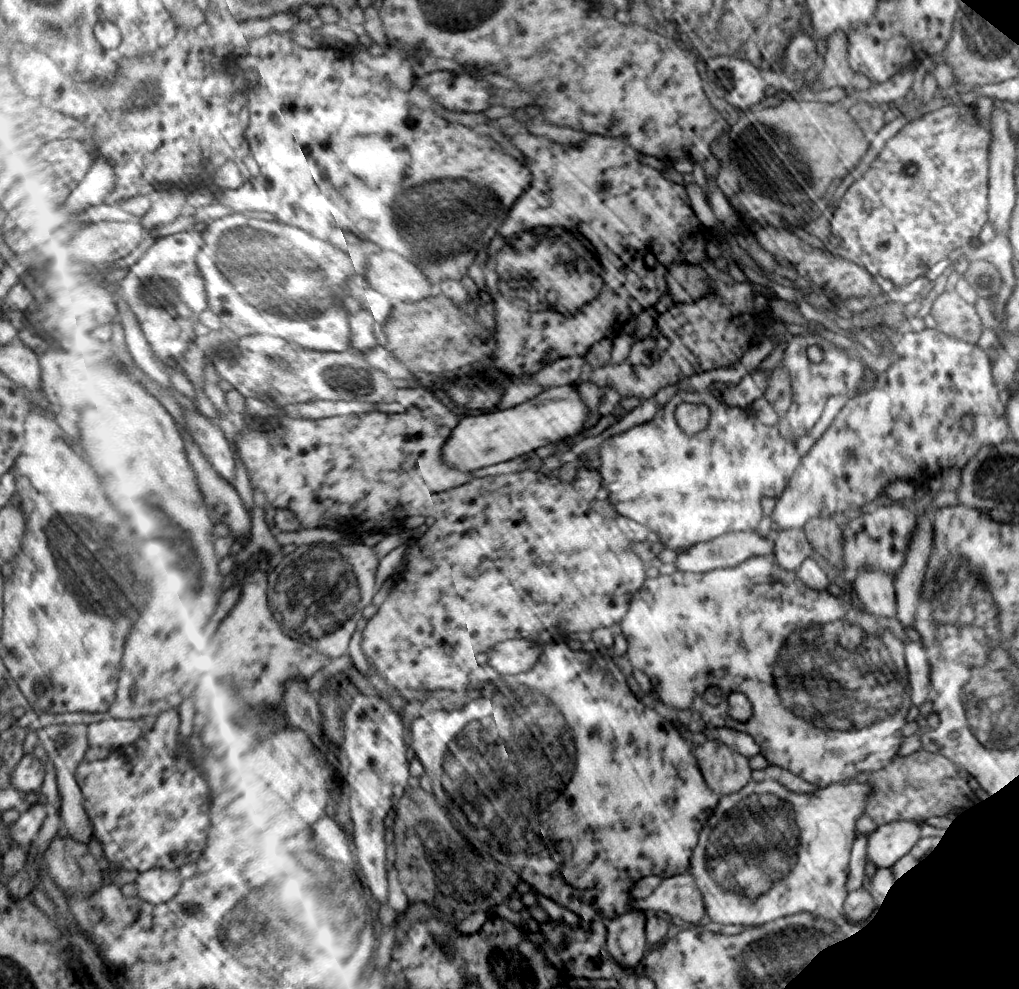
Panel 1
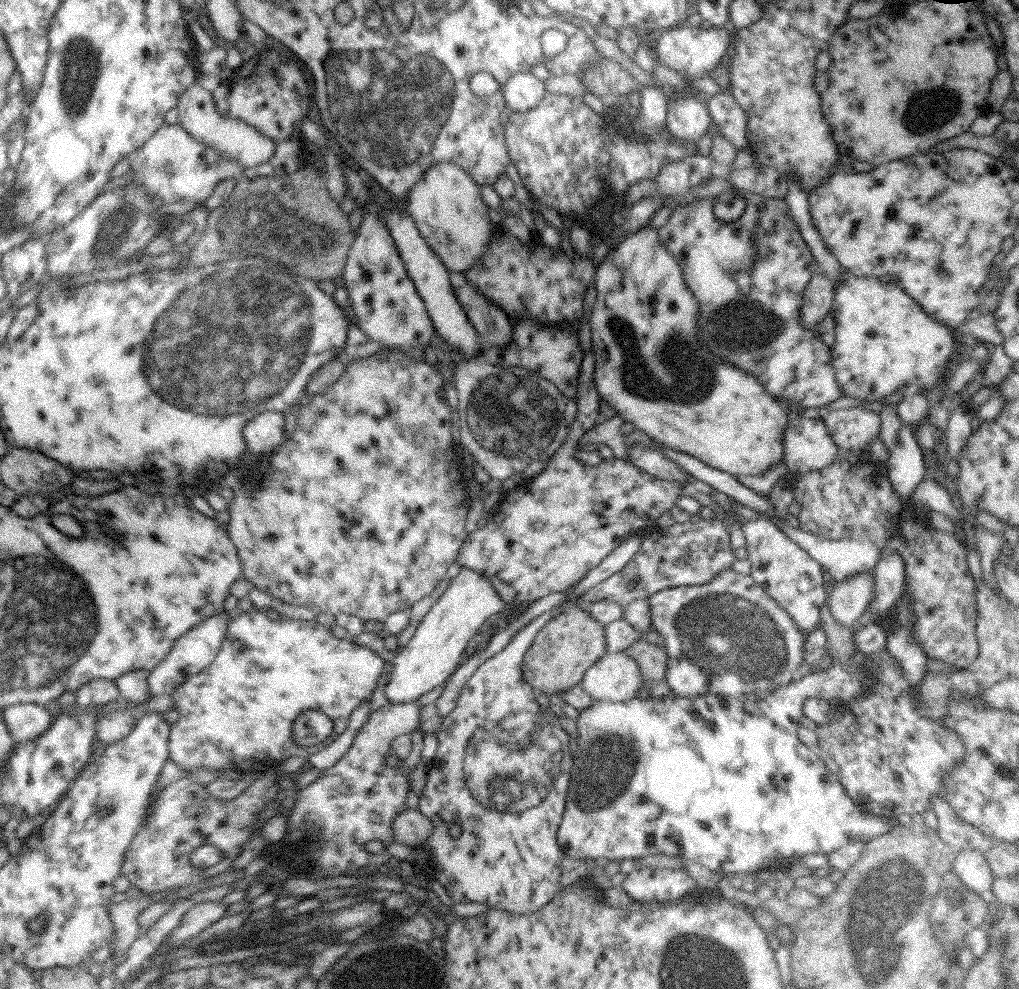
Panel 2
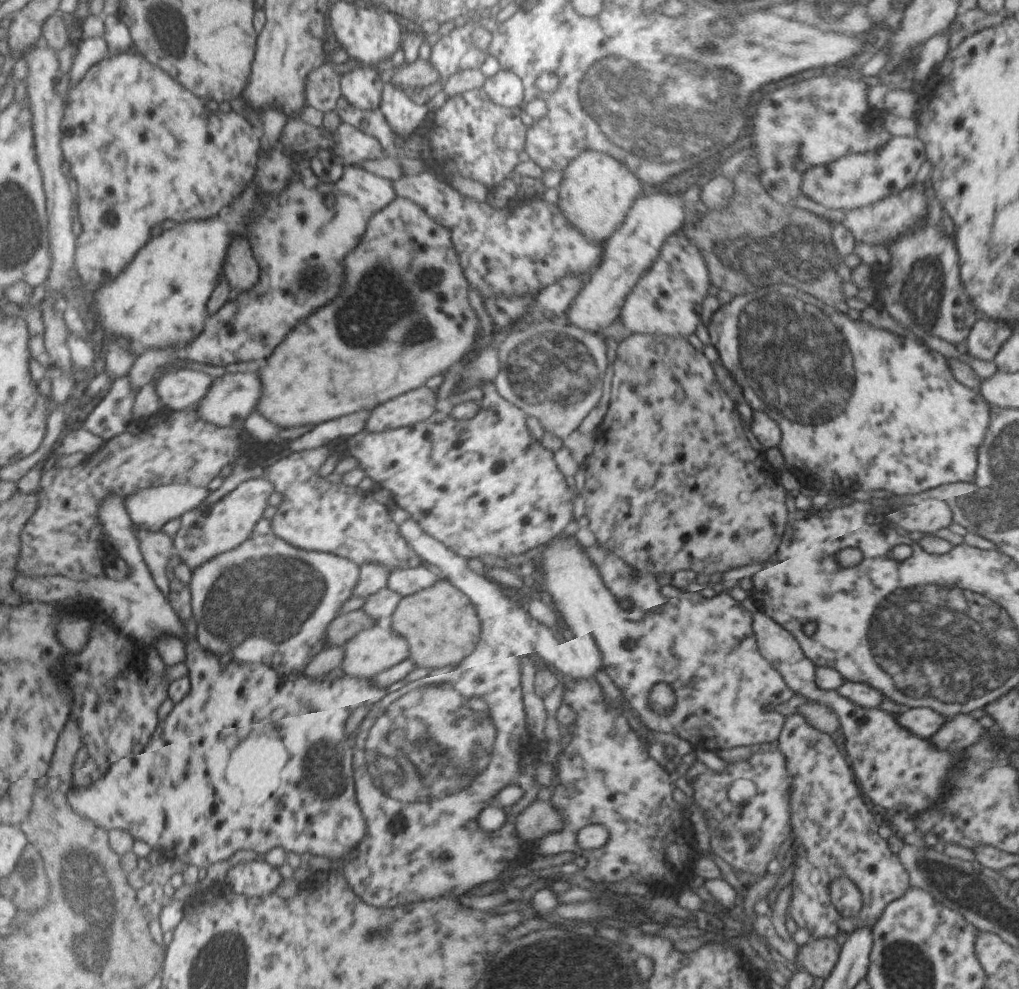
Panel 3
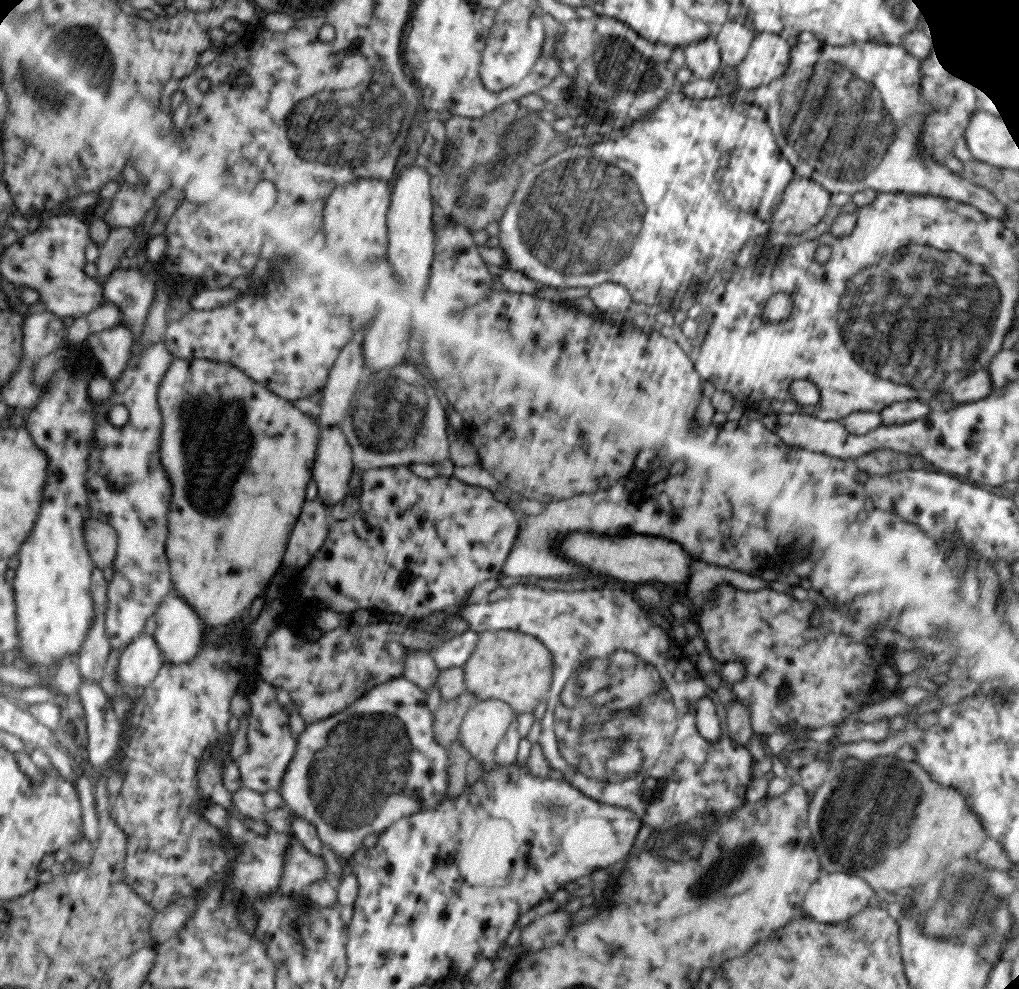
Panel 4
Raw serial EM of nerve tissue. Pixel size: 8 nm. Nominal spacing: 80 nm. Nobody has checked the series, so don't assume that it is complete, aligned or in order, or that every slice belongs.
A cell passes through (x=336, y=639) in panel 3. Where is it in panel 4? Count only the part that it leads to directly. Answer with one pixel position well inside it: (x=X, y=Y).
(x=447, y=722)

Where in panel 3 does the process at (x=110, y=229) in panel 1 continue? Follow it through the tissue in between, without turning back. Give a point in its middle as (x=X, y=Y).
(x=156, y=547)

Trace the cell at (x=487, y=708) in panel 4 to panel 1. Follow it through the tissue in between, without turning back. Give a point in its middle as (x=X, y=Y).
(x=393, y=274)

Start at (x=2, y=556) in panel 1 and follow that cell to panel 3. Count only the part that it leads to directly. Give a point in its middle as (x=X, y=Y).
(x=241, y=270)

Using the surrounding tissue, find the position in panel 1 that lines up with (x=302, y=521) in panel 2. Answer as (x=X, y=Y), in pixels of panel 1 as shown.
(x=553, y=586)

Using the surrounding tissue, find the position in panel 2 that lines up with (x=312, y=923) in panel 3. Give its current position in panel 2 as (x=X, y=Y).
(x=588, y=926)

